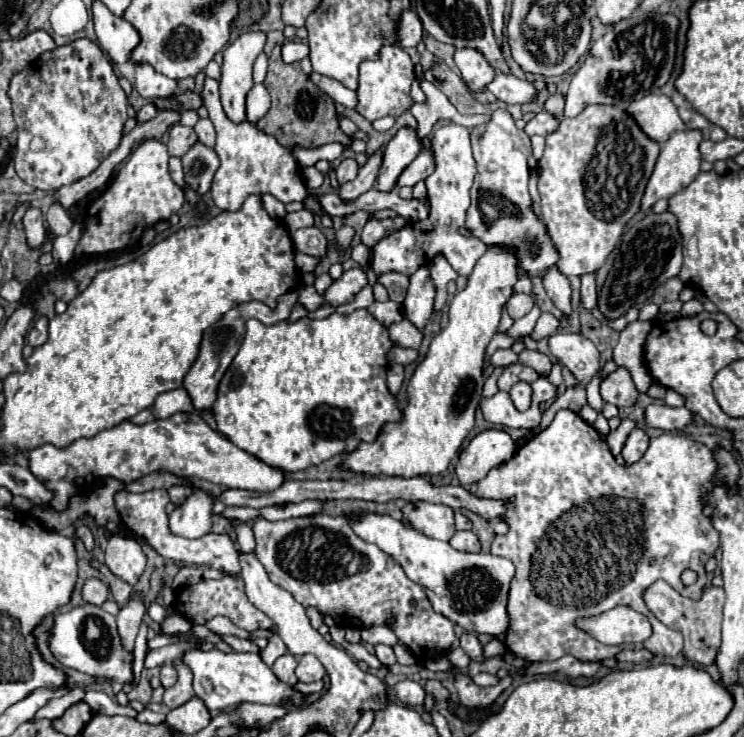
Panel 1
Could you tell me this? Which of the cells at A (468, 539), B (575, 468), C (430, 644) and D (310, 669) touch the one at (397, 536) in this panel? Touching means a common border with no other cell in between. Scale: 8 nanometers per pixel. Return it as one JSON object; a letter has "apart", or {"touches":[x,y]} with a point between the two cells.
{"A":{"touches":[461,550]},"B":{"touches":[509,585]},"C":{"touches":[402,570]},"D":"apart"}

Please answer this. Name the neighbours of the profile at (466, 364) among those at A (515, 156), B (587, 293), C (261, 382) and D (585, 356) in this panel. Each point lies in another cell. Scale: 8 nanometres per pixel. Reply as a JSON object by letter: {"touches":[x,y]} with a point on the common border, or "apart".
{"A":{"touches":[512,248]},"B":"apart","C":{"touches":[378,434]},"D":"apart"}

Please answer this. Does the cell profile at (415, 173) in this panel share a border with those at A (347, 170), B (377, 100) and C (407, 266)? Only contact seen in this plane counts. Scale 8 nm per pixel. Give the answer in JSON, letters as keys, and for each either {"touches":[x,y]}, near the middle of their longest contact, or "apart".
{"A":"apart","B":"apart","C":{"touches":[433,163]}}

